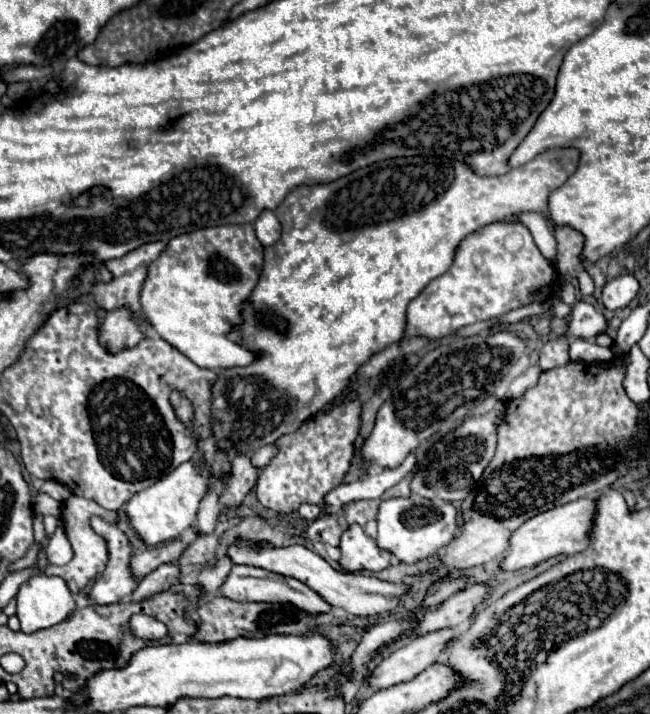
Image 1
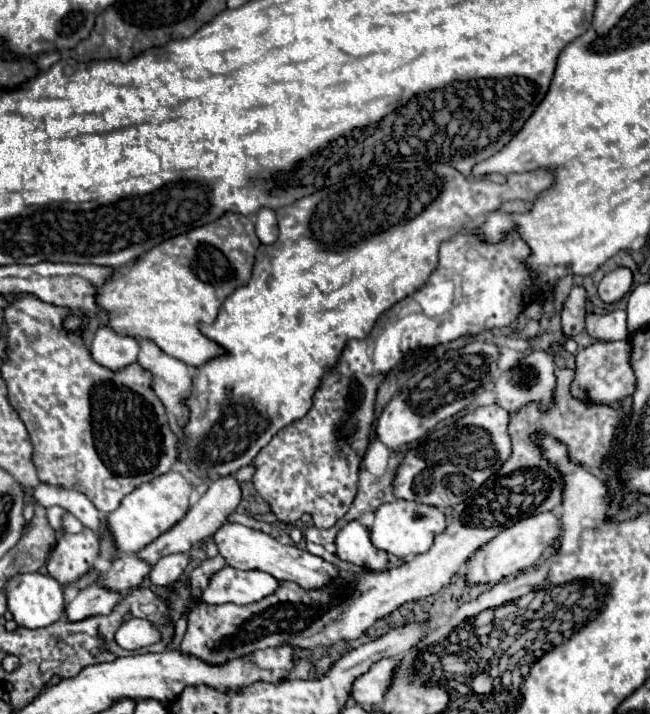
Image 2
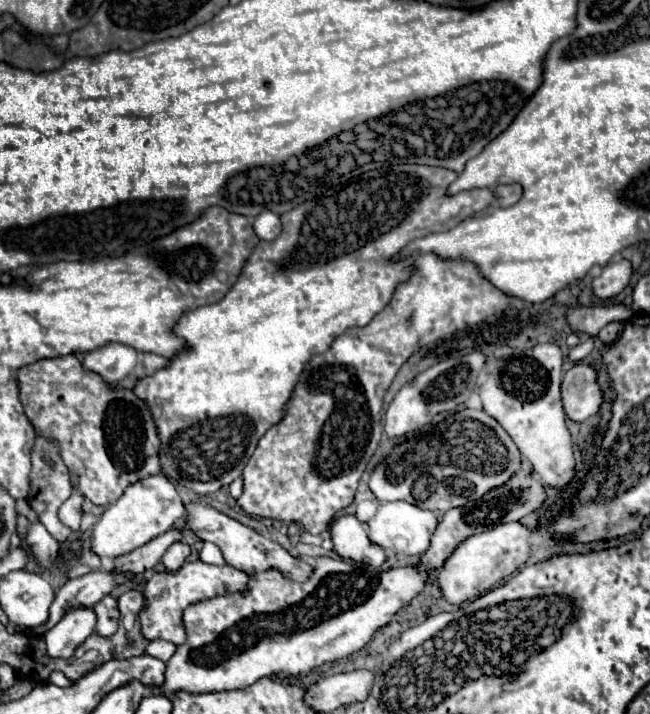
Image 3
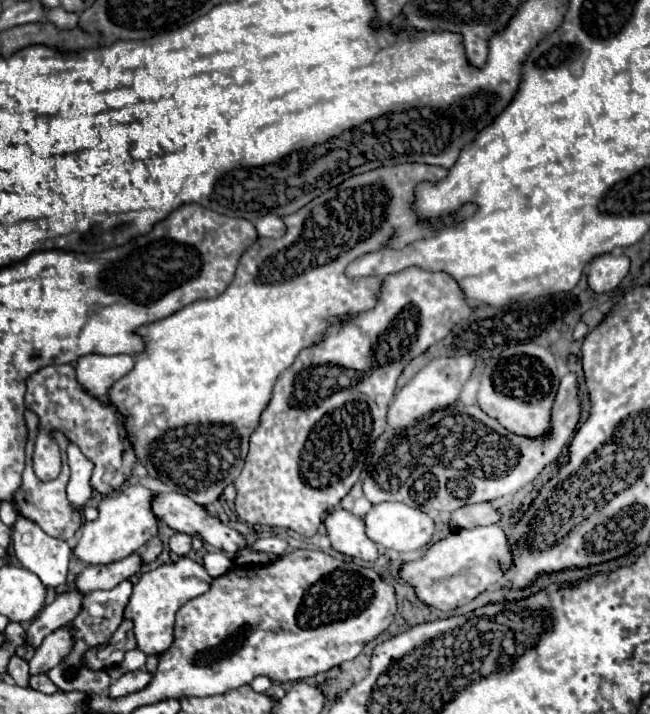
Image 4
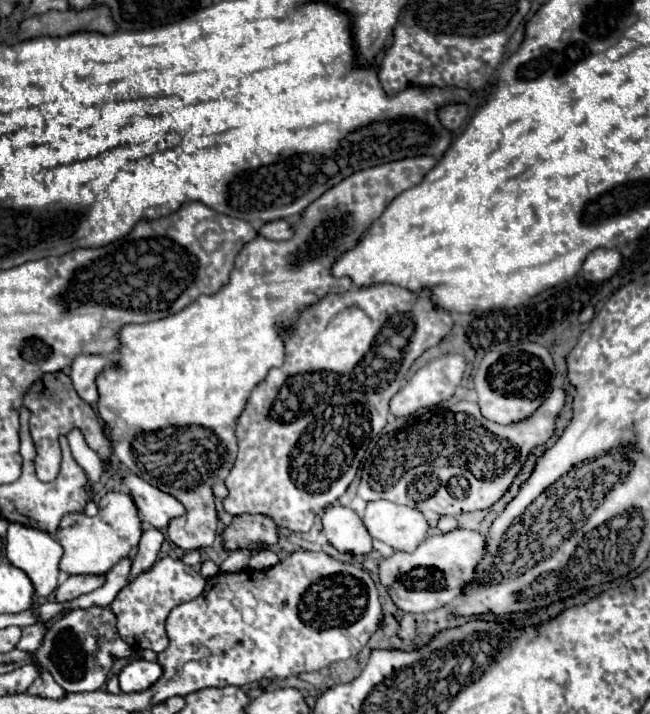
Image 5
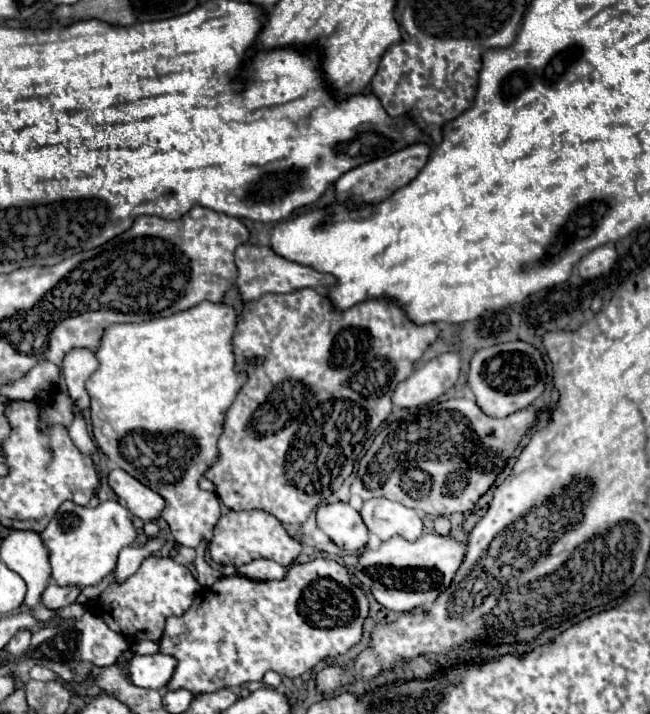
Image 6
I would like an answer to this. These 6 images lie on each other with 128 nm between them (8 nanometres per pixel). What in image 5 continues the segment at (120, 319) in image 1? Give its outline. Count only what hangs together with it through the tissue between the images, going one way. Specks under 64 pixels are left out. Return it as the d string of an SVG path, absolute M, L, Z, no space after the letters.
M80 354L74 360L74 370L70 372L72 384L78 392L78 396L88 402L96 404L98 400L98 388L96 388L96 378L106 370L106 368L118 368L116 362L110 356L86 356Z

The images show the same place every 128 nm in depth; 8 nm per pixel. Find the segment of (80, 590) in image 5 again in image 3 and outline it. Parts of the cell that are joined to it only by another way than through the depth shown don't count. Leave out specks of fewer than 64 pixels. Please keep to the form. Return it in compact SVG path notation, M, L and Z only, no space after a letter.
M184 524L174 526L168 532L156 536L154 540L150 540L148 544L144 544L144 546L140 546L140 548L136 548L136 550L120 556L120 558L116 558L116 570L118 572L128 572L128 574L134 574L134 576L144 574L146 570L152 570L160 562L162 554L166 552L166 548L170 544L182 542L184 530L186 530Z

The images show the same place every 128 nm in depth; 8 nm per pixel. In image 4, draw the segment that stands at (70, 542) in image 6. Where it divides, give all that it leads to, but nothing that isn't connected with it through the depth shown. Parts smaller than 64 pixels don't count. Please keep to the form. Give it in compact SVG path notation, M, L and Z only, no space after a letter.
M130 484L114 496L106 496L98 506L98 518L94 522L84 522L82 536L74 548L74 556L84 564L110 564L122 560L148 544L158 536L162 522L152 512L154 492L142 484Z

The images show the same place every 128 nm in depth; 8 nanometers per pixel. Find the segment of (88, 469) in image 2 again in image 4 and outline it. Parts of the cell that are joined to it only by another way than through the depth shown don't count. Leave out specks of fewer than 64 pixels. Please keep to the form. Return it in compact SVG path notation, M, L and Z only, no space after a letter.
M72 364L44 366L34 372L26 380L26 408L36 412L42 424L62 432L68 442L82 450L82 454L94 464L90 484L102 496L120 490L120 486L132 478L132 470L138 466L138 458L126 428L126 416L120 414L116 406L102 404L98 398L90 396L82 384L78 384Z

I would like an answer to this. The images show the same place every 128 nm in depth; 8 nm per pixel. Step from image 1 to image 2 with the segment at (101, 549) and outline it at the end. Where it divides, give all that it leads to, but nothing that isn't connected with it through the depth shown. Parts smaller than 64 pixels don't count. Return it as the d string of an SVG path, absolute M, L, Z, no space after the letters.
M92 530L64 534L48 558L48 574L62 586L76 582L94 568L98 558L98 540Z

